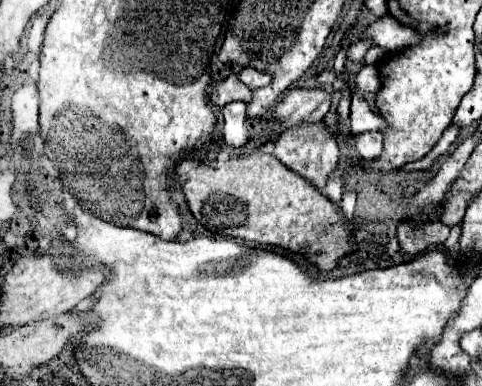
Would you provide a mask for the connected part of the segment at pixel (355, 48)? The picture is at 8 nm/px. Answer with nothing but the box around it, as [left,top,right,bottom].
[348,41,374,63]

